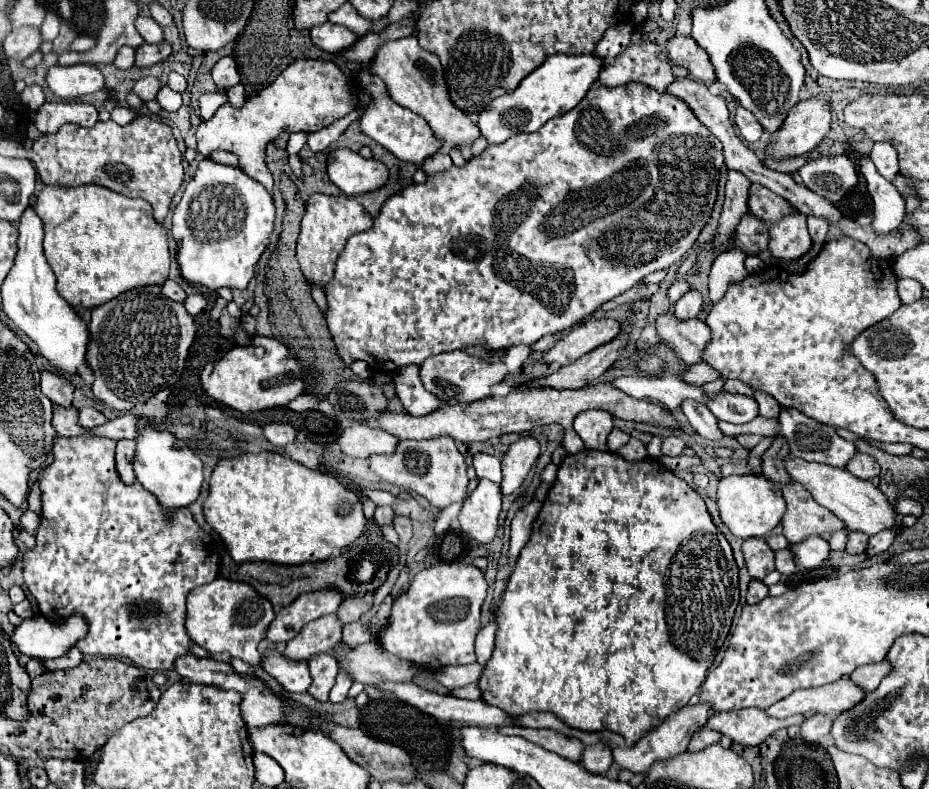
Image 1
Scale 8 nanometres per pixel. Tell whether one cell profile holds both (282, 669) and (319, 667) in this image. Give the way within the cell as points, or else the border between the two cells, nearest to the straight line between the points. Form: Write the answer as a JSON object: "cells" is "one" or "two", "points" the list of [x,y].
{"cells":"two","points":[[307,692],[312,685],[312,677],[310,676],[308,663]]}

